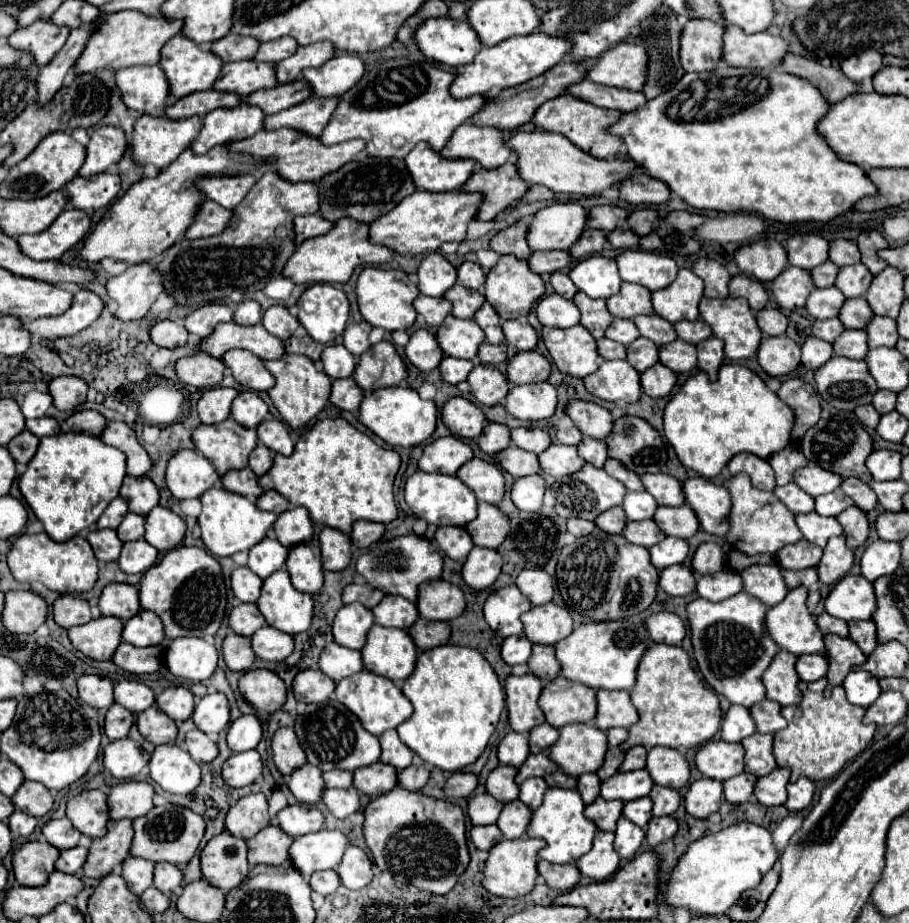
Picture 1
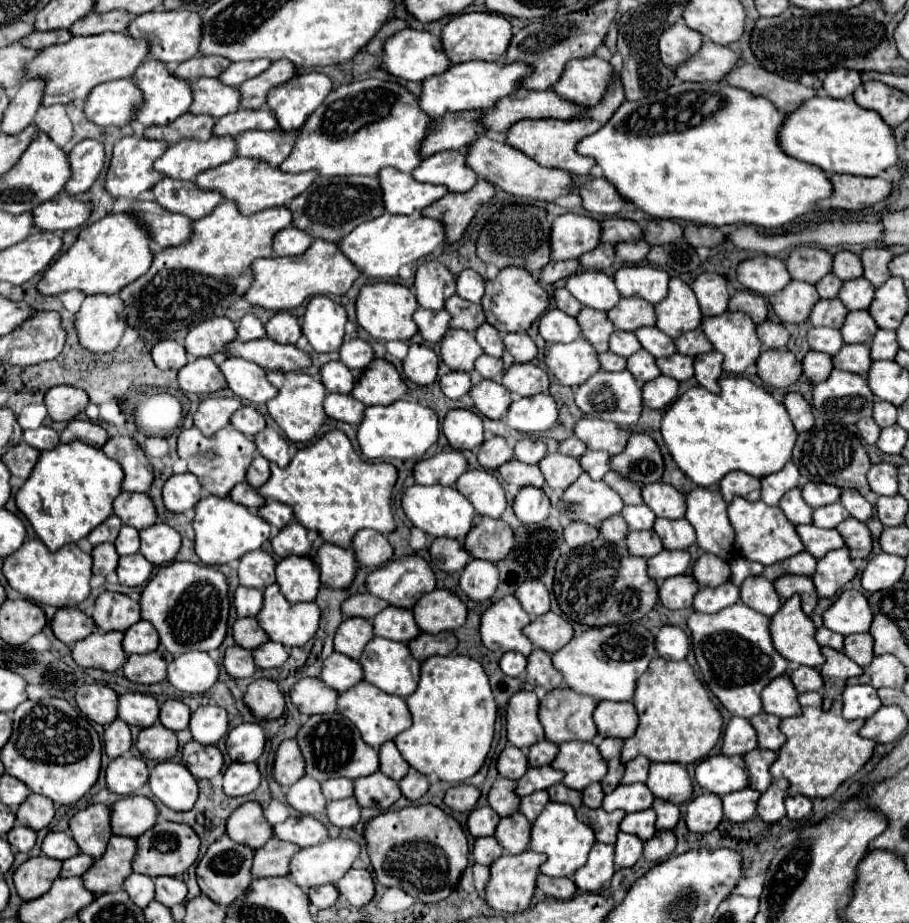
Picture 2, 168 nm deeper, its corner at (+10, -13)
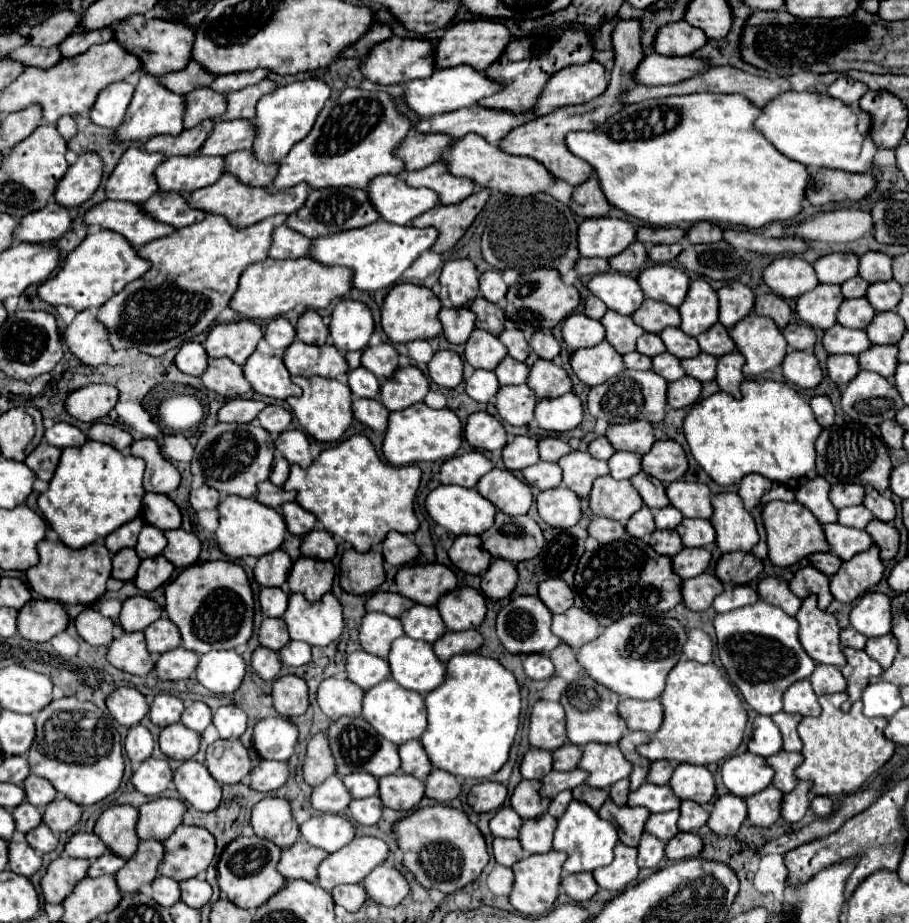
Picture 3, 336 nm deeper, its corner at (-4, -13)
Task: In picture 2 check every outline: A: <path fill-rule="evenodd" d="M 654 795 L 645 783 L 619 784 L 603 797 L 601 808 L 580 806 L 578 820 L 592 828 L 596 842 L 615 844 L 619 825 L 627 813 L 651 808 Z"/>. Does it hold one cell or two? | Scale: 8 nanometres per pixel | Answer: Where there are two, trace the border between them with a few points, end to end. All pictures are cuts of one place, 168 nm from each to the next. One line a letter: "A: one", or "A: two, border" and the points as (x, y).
A: two, border (601, 808), (606, 811), (620, 809), (626, 813)

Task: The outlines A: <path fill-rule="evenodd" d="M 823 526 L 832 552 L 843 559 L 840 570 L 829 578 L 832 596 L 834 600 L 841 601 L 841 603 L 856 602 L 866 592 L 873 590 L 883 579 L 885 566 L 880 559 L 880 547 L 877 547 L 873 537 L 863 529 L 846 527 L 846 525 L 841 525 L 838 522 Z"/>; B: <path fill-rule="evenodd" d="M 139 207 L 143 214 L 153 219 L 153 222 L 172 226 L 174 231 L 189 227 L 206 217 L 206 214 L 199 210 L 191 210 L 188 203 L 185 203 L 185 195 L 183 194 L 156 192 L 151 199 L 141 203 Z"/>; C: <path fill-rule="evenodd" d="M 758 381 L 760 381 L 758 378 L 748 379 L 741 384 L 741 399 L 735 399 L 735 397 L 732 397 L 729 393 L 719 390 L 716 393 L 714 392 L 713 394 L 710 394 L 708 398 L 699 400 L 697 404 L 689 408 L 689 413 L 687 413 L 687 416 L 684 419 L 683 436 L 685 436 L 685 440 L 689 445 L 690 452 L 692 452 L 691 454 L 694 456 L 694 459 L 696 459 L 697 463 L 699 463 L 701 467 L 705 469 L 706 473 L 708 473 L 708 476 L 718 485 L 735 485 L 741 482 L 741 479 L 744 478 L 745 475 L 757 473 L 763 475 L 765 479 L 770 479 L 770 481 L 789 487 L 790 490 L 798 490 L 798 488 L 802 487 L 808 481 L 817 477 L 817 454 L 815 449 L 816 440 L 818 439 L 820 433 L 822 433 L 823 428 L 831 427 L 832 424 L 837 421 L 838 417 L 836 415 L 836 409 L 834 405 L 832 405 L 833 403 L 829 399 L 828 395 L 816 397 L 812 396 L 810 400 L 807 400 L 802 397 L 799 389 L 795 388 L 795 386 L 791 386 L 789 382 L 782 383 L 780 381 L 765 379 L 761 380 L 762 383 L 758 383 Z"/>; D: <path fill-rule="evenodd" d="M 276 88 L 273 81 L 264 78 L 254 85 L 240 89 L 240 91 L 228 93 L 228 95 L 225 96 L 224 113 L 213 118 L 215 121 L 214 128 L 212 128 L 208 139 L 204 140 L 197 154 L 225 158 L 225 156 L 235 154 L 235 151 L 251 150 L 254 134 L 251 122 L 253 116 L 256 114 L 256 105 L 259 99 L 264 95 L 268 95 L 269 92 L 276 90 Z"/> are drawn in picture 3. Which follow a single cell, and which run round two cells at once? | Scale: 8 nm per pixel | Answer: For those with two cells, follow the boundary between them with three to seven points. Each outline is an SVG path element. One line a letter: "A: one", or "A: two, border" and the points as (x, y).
A: two, border (874, 544), (858, 553), (843, 561)
B: one
C: two, border (809, 400), (808, 404), (816, 415), (815, 419), (823, 427)
D: two, border (215, 122), (231, 118), (246, 118), (250, 122)

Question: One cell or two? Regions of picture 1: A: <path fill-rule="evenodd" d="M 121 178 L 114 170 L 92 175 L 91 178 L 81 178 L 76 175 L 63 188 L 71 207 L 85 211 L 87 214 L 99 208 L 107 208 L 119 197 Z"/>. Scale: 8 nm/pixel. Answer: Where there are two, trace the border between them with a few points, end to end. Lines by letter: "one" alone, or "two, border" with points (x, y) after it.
A: one

